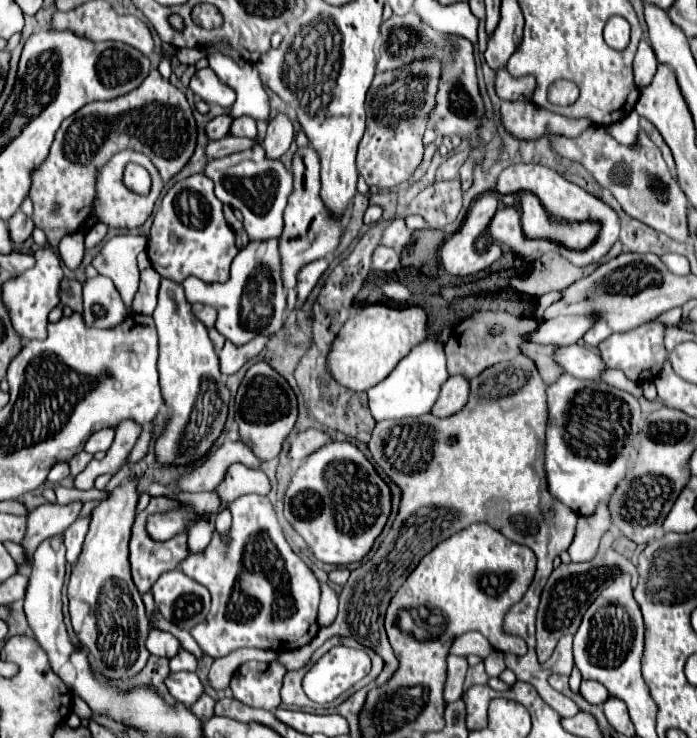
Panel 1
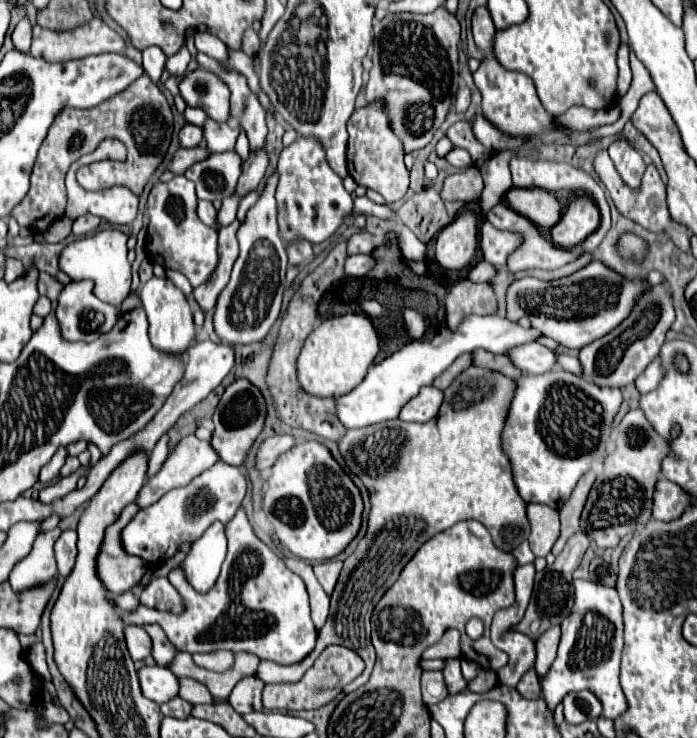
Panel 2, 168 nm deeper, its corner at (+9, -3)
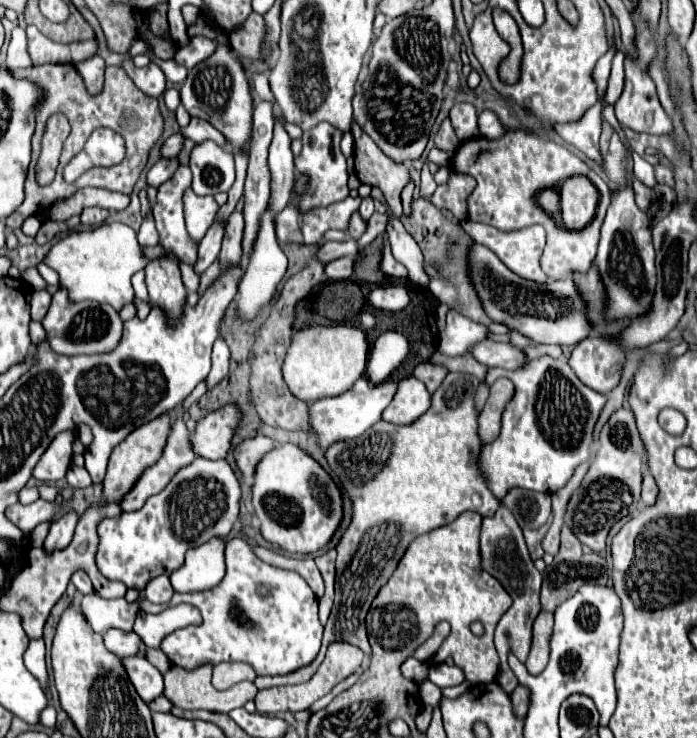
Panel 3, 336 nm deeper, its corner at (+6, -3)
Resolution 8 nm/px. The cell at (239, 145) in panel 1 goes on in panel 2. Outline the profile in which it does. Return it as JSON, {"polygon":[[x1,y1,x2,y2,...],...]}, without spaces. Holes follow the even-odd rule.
{"polygon":[[198,147,178,149,172,157,172,161,166,165,166,171,174,173,174,175,184,175,190,165,194,165,196,161,202,161,206,157,208,157,208,149,198,149]]}

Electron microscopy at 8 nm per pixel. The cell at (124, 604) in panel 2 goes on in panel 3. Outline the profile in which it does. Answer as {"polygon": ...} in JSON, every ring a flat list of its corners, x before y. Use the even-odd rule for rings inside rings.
{"polygon":[[75,571,73,577,71,577,71,581,73,581,73,585,77,587,79,593,83,593,83,595,87,595,87,593,95,593,95,589,93,589,93,585,91,585,91,579,87,577,85,571]]}

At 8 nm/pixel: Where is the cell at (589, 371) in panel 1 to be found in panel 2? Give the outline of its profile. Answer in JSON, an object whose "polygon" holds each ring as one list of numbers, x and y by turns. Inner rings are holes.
{"polygon":[[526,343,518,345,510,351,506,351,506,357,512,361,514,367,518,367,524,373,546,373,554,367,556,355,552,349,540,345,540,343]]}

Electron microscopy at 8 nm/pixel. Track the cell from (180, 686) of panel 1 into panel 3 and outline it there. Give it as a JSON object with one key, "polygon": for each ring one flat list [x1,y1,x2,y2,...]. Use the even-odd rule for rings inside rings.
{"polygon":[[129,657,123,661,125,661,125,669,129,673,129,679,135,685,135,689,143,701,149,703,163,695,163,689,165,689,163,673,155,665,151,665,145,657]]}

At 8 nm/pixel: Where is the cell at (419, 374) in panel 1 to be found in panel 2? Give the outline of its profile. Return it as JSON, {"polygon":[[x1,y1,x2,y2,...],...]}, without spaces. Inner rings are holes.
{"polygon":[[470,315,462,319,462,325,456,331,450,331,445,323,440,324,441,329,435,336,424,343,422,340,413,340,412,343,398,349,394,355,386,357,378,365,374,365,364,381,346,393,344,397,336,399,336,417,342,421,346,429,362,429,374,425,378,421,396,419,400,409,406,405,408,399,418,395,420,387,432,385,432,381,448,367,452,361,462,353,472,353,476,349,486,349,490,353,504,353,516,345,534,341,540,337,536,329,522,329,520,325,508,321,506,317,496,315]]}

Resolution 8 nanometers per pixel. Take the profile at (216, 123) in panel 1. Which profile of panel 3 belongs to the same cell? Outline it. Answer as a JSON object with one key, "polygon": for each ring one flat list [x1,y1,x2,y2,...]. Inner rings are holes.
{"polygon":[[183,133,171,135,171,137,163,143,163,149,161,149,163,157,177,157,179,151,183,149,183,143,185,143,185,135,183,135]]}

